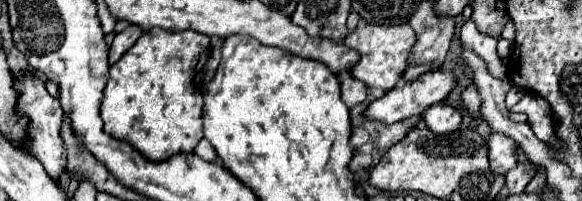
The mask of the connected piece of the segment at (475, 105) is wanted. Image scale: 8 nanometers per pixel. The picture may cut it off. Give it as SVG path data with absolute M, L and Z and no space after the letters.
M470 83L470 85L462 91L462 103L464 103L464 107L468 109L468 113L470 113L472 117L476 117L478 121L484 121L484 119L482 119L482 99L480 99L480 93L478 93L476 83Z

